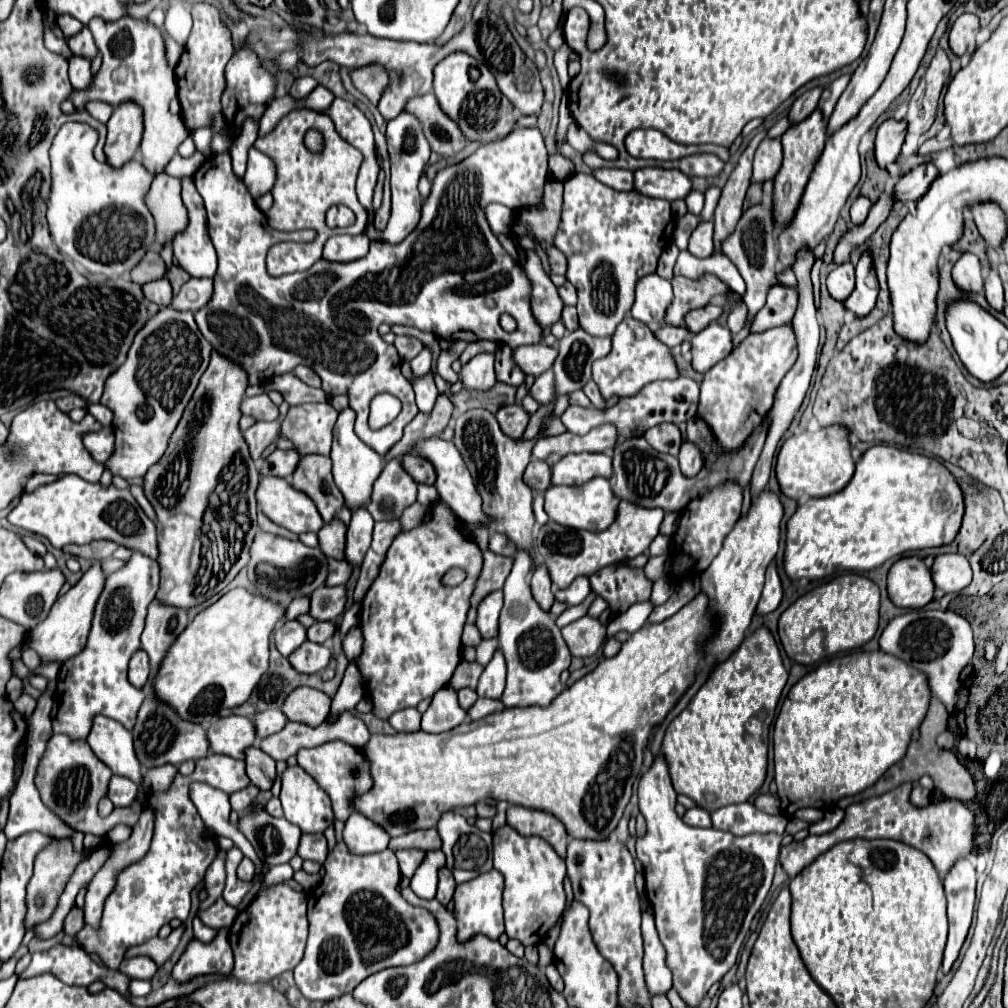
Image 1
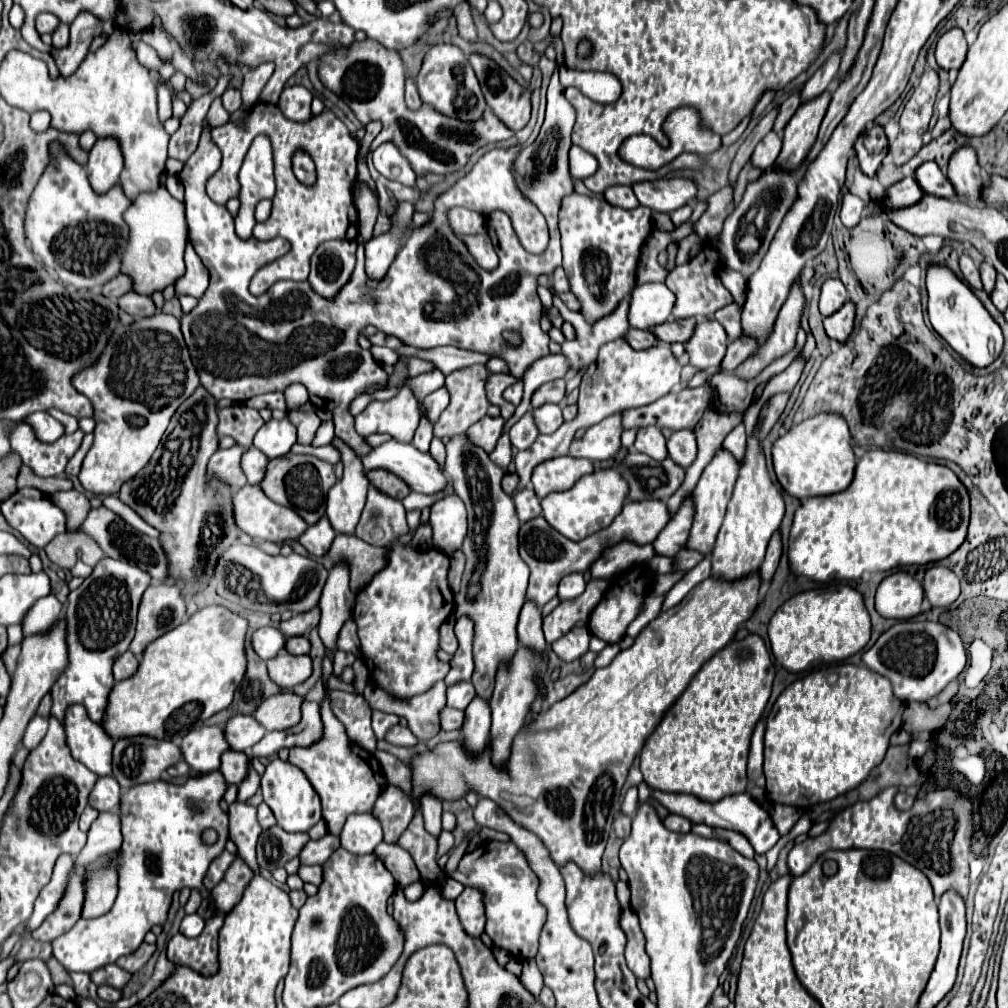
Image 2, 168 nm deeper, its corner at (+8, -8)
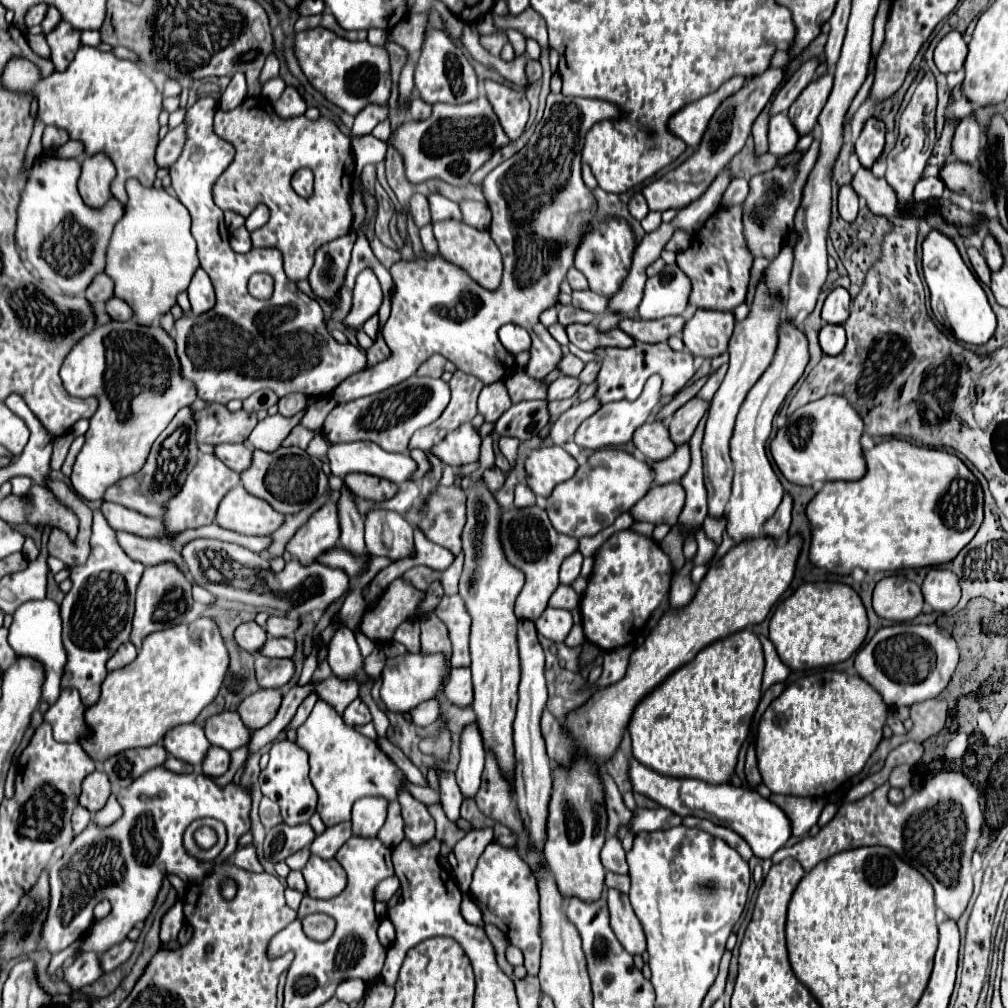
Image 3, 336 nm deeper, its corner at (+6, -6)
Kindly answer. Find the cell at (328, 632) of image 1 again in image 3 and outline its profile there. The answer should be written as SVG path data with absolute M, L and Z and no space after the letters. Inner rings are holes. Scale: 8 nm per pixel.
M268 638L262 654L270 658L292 658L296 652L296 642L292 638Z

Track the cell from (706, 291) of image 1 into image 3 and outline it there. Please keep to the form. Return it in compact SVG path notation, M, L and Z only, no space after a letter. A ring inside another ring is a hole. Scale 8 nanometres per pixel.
M742 206L720 208L704 228L692 238L690 248L680 252L676 262L680 270L690 278L692 292L688 304L700 310L720 310L730 312L738 304L744 302L748 290L748 278L752 268L752 254L748 254L742 238L742 222L740 222Z

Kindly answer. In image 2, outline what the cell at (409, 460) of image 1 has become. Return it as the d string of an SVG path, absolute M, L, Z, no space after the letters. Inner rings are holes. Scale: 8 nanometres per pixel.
M370 470L366 472L366 478L370 480L370 484L374 484L374 488L386 492L386 496L394 496L396 500L404 500L410 494L410 488L398 476L386 470Z

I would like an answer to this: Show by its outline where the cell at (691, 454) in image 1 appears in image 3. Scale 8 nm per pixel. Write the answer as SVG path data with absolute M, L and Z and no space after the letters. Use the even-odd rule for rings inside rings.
M692 398L688 400L680 410L676 410L674 418L670 420L670 438L676 446L682 446L682 444L688 444L700 418L704 416L704 412L708 410L708 402L704 400L698 400L698 398Z

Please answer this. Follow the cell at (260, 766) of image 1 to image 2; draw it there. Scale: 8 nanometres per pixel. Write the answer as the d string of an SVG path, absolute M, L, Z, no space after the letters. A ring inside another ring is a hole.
M226 750L222 754L220 770L222 770L222 776L228 784L240 784L248 774L248 756L242 752Z

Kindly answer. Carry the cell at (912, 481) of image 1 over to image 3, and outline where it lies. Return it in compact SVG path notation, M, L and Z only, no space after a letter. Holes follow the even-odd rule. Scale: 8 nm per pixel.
M886 440L876 444L872 450L864 452L864 460L866 460L866 474L856 480L856 482L828 482L822 486L822 490L808 502L806 506L806 518L810 522L810 532L812 532L812 542L810 542L810 562L818 568L826 568L828 572L834 574L852 574L852 570L858 566L862 570L904 570L904 568L922 568L922 566L938 566L944 562L950 562L952 558L958 556L958 552L974 538L976 530L980 528L982 522L982 488L980 482L974 478L974 474L964 466L964 462L944 450L930 450L930 448L920 448L914 446L906 440Z

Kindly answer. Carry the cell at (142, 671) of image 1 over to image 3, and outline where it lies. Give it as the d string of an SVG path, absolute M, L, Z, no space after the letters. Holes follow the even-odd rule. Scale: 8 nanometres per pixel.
M126 642L124 646L120 646L120 650L108 660L106 668L112 672L112 670L118 670L118 668L124 668L128 666L132 660L136 658L136 648L132 646L132 642Z

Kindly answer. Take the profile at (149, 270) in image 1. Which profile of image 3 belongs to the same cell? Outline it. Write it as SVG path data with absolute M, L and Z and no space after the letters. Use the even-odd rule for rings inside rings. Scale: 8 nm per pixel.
M98 274L92 280L92 286L88 286L88 290L86 290L86 298L92 304L108 302L112 296L114 296L114 282L112 282L112 278L108 278L108 274Z

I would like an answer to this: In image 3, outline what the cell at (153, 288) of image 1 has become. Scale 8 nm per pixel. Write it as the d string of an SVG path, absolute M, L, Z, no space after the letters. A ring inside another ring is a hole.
M116 296L106 302L106 312L114 320L132 320L134 318L134 310L122 298L116 298Z

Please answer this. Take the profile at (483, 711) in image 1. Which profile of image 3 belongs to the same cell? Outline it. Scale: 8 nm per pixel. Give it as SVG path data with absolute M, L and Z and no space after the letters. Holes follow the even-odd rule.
M432 698L428 702L422 702L416 710L412 710L412 722L418 724L418 726L430 726L432 722L436 722L440 718L440 710L442 708L442 702Z

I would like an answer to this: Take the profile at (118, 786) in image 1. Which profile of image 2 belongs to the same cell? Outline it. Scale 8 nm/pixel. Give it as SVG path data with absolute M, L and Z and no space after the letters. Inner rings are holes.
M112 776L98 778L98 782L94 784L94 790L90 792L88 804L98 812L110 812L118 808L118 802L120 802L118 782Z

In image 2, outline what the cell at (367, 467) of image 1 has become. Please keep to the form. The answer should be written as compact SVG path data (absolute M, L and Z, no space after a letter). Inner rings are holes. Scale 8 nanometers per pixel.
M334 438L332 444L342 454L344 476L340 484L334 484L328 492L326 516L338 534L354 534L354 528L360 520L366 502L370 482L366 482L366 472L362 464L358 464L356 452L350 446L346 446L340 438Z

